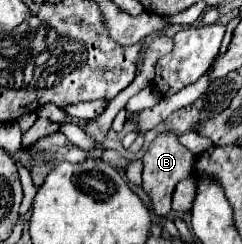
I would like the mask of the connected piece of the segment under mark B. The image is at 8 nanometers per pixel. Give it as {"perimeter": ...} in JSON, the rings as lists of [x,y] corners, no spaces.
{"perimeter":[[[162,131],[150,143],[150,147],[148,147],[148,151],[146,151],[146,155],[144,155],[142,161],[144,161],[144,175],[142,175],[144,181],[142,181],[142,187],[144,187],[144,191],[152,199],[154,213],[160,215],[160,217],[164,217],[164,215],[170,213],[172,193],[174,193],[176,183],[194,175],[196,155],[180,143],[180,135],[176,131]]]}

